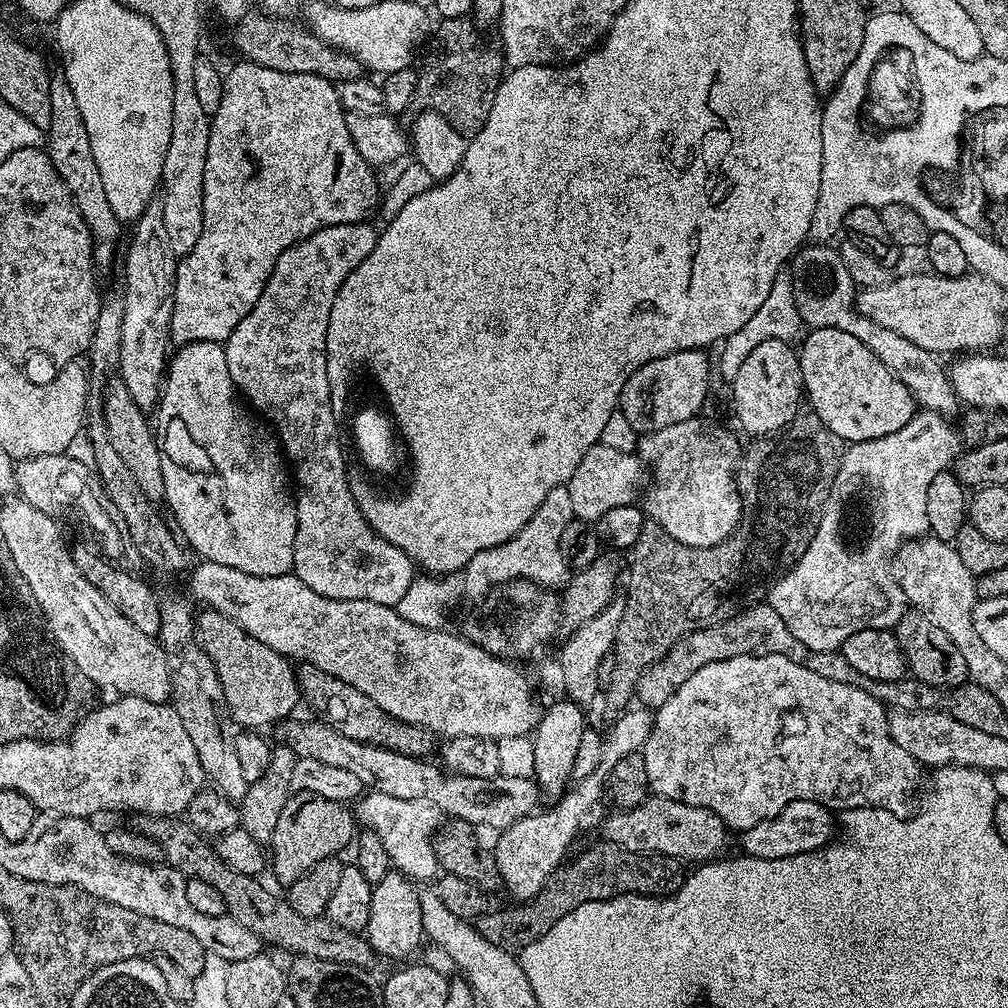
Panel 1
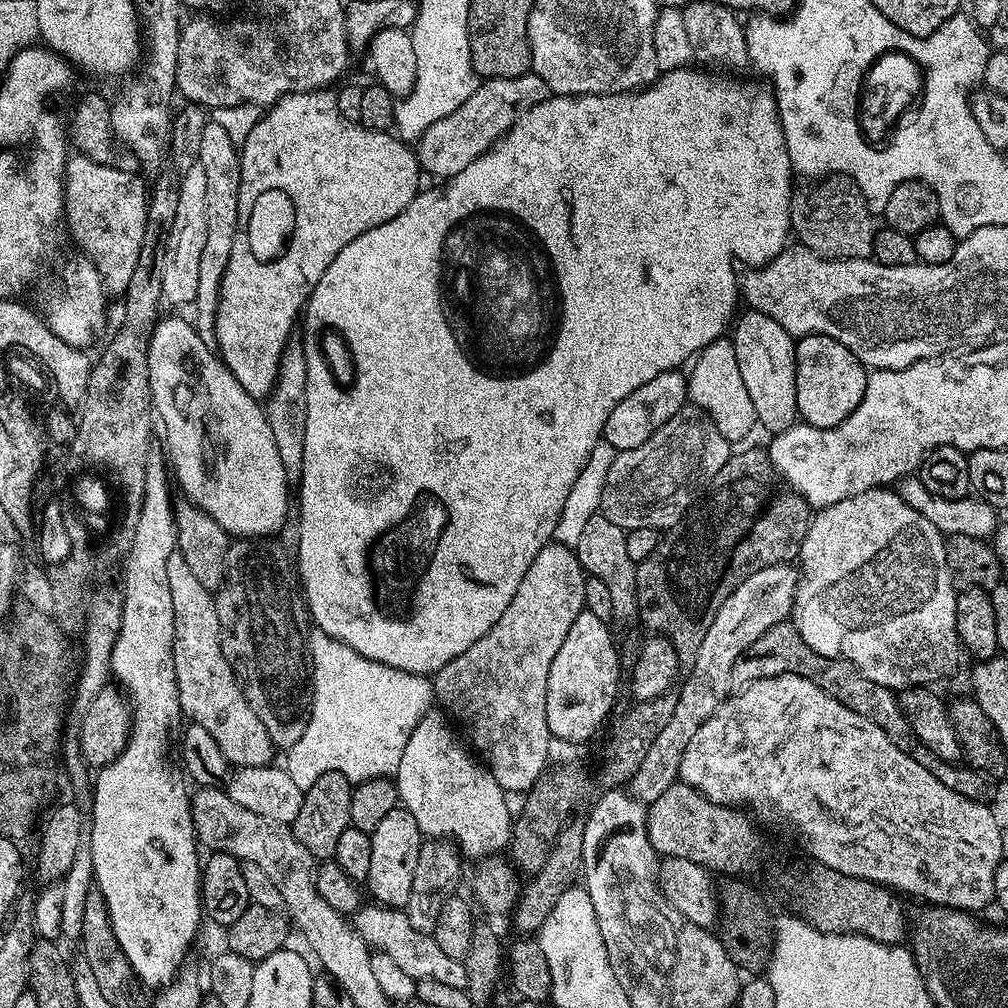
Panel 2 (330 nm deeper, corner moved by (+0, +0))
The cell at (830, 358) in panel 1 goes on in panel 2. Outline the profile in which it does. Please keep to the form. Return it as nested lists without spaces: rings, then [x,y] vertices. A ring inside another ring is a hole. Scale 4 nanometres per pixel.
[[[810,335],[799,337],[799,339],[796,340],[796,401],[798,402],[799,419],[803,421],[803,423],[814,426],[815,428],[833,428],[834,426],[838,426],[862,402],[862,398],[866,394],[868,373],[869,369],[866,365],[864,365],[850,350],[846,350],[846,346],[842,346],[842,342],[834,342],[834,338],[830,338],[829,336]]]

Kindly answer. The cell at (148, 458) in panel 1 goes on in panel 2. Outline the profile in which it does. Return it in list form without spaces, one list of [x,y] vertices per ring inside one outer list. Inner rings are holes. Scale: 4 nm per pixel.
[[[180,551],[170,554],[166,575],[170,598],[174,602],[174,674],[181,713],[189,716],[187,719],[191,723],[210,730],[210,738],[218,742],[218,748],[226,754],[228,763],[237,769],[271,765],[272,739],[266,734],[266,726],[258,722],[258,714],[250,710],[250,702],[246,702],[244,691],[222,654],[213,593],[198,582]]]

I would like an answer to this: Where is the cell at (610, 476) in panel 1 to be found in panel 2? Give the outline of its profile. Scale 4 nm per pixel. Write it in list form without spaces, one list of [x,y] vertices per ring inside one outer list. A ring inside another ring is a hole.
[[[685,406],[670,422],[654,430],[642,446],[616,453],[614,466],[606,474],[606,486],[602,486],[600,512],[625,530],[642,526],[673,528],[696,503],[714,474],[726,466],[732,450],[733,445],[718,432],[707,413]]]

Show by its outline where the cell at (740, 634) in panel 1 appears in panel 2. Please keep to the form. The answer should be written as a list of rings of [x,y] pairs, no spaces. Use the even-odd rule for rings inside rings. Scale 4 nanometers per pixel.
[[[788,622],[774,625],[770,630],[766,630],[766,634],[762,634],[762,638],[758,638],[749,646],[748,651],[734,666],[732,683],[736,686],[743,686],[752,684],[755,680],[770,678],[778,674],[798,674],[802,678],[814,682],[814,686],[826,690],[826,694],[838,702],[842,702],[842,706],[862,714],[862,718],[870,718],[870,722],[874,722],[874,726],[882,726],[882,730],[886,730],[890,742],[894,746],[898,746],[898,750],[902,750],[902,754],[910,754],[910,758],[914,758],[914,762],[918,762],[918,766],[926,766],[926,770],[930,770],[930,774],[934,774],[934,778],[938,778],[938,782],[942,782],[942,786],[980,803],[988,804],[995,798],[996,788],[993,785],[995,783],[977,768],[964,762],[940,760],[936,754],[926,750],[926,746],[922,746],[922,742],[910,730],[910,722],[906,722],[900,709],[897,693],[893,689],[870,682],[870,678],[866,678],[866,674],[859,672],[849,660],[823,656],[810,650],[810,646],[806,646],[806,642],[802,642],[798,630]]]

